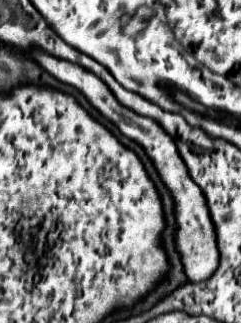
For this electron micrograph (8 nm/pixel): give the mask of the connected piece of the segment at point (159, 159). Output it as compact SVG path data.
M39 51L39 65L43 69L47 69L59 81L77 87L89 99L89 103L95 109L101 111L103 117L107 117L109 121L113 121L119 127L119 131L125 137L129 137L129 139L133 139L133 141L137 141L139 145L145 147L147 155L153 159L153 163L155 163L155 167L161 175L163 183L171 189L173 199L175 199L177 225L179 225L179 231L175 235L175 243L177 243L177 251L181 253L185 273L187 273L191 283L201 283L201 281L209 279L215 273L215 269L219 267L219 249L217 249L217 243L215 243L215 227L213 227L211 215L207 211L207 199L203 199L203 191L199 191L199 185L187 175L187 165L183 163L183 159L181 159L181 155L175 147L175 141L153 119L143 117L143 115L131 111L131 109L123 107L115 99L111 89L97 75L79 67L77 63L67 63L65 59L51 59L51 55L43 55L43 51Z

